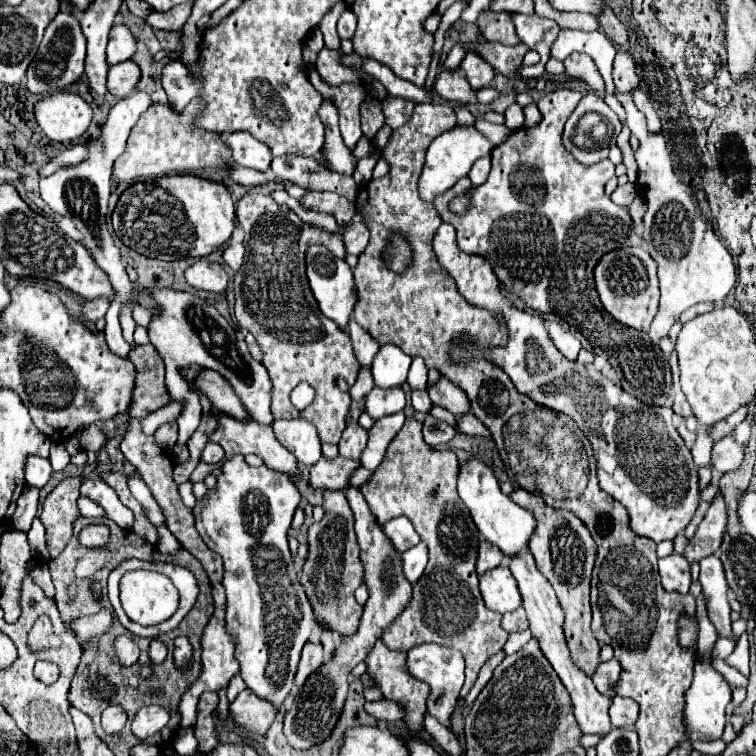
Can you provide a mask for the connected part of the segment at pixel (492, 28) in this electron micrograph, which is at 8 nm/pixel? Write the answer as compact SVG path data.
M482 11L478 17L480 31L488 41L498 41L502 45L518 45L520 39L514 33L514 25L510 21L510 13L494 13L494 11Z

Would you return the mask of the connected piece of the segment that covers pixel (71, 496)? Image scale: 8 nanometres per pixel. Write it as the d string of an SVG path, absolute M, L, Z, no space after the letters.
M65 478L44 500L40 520L46 529L48 551L52 559L56 559L68 545L74 522L80 516L77 506L80 485L80 478Z

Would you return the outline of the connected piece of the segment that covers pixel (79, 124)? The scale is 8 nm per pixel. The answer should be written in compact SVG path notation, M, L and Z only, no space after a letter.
M52 93L36 103L36 119L44 135L58 143L74 141L84 135L92 121L90 105L74 93Z

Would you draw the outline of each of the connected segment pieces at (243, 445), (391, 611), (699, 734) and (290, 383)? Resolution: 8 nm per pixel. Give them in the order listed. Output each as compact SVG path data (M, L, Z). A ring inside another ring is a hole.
M220 415L220 427L212 435L212 441L218 441L224 447L224 451L226 451L226 457L224 459L226 460L222 460L216 465L209 465L200 461L190 476L190 481L193 483L203 481L214 468L220 468L232 455L248 455L248 453L254 453L254 455L262 457L264 459L264 465L268 469L278 471L278 473L284 473L290 479L296 479L300 475L300 471L298 471L298 459L284 445L280 445L280 441L274 437L272 427L260 425L258 421L238 421L238 419L232 419L228 415Z
M360 487L346 489L346 499L356 517L356 535L358 535L358 545L360 545L360 557L362 557L364 571L366 571L364 583L368 587L370 599L364 605L364 613L360 617L358 631L352 635L340 637L340 643L338 643L334 655L308 675L306 683L298 689L292 707L286 711L284 735L294 749L310 749L310 747L322 743L326 737L330 737L332 729L336 727L336 723L342 715L342 707L348 697L350 671L368 657L368 653L376 645L376 641L382 639L384 629L400 617L400 613L406 609L406 605L412 599L412 585L404 577L400 553L392 545L392 541L384 535L382 525L372 515Z
M698 661L694 667L694 681L686 691L684 705L684 727L690 735L690 741L716 741L720 739L726 725L726 705L732 699L730 685L726 679L712 667L710 661Z
M260 193L244 195L238 201L236 215L246 233L246 261L234 277L234 317L242 329L256 337L262 349L262 365L268 369L274 385L274 419L300 417L300 411L290 403L290 393L298 383L308 381L316 389L316 397L302 411L302 417L316 425L322 443L336 445L342 429L346 427L350 387L356 383L360 365L354 355L350 335L346 329L338 329L334 321L322 315L308 287L308 279L300 277L300 273L306 275L306 245L314 241L322 241L322 245L326 245L335 257L344 259L346 249L342 237L350 223L338 225L338 233L328 233L326 229L304 223L292 209L278 205L270 195Z

